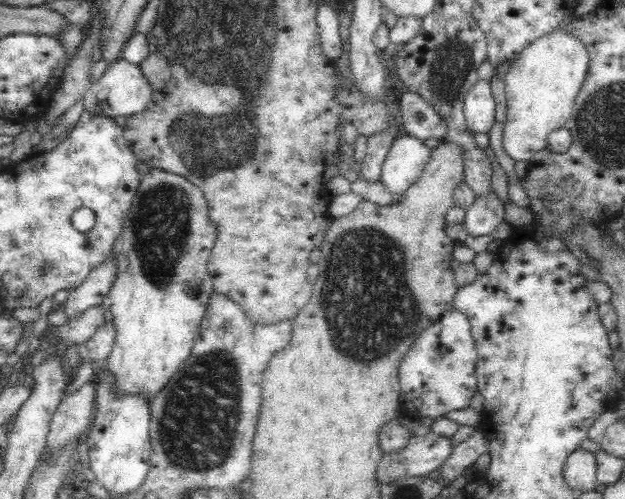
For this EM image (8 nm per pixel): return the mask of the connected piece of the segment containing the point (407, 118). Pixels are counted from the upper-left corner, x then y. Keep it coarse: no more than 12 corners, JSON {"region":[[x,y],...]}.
{"region":[[416,91],[397,94],[400,127],[440,140],[448,121]]}

